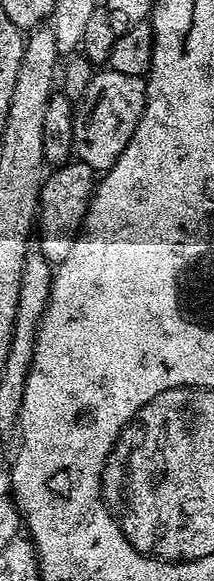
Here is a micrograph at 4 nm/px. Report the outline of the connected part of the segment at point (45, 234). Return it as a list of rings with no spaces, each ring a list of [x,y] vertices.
[[[70,160],[64,166],[56,167],[46,177],[41,186],[39,203],[39,249],[42,256],[51,264],[60,264],[67,260],[71,248],[75,245],[85,213],[89,211],[89,202],[95,189],[95,172],[86,162]]]

